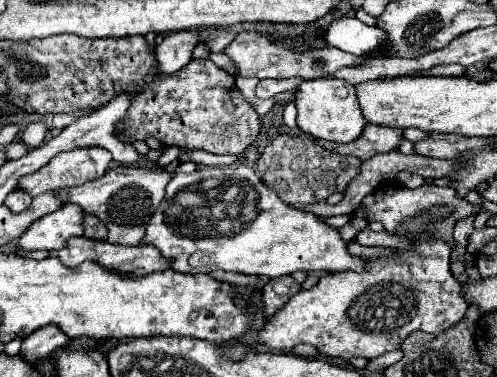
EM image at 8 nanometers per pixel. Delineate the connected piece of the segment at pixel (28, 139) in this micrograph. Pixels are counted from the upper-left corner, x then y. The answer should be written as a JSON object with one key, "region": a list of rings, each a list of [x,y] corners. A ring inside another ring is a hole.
{"region":[[[43,120],[31,122],[31,124],[21,132],[21,142],[23,142],[25,146],[29,146],[29,148],[37,148],[37,146],[43,144],[47,130],[49,130],[49,128],[47,128],[47,124],[45,124]]]}

